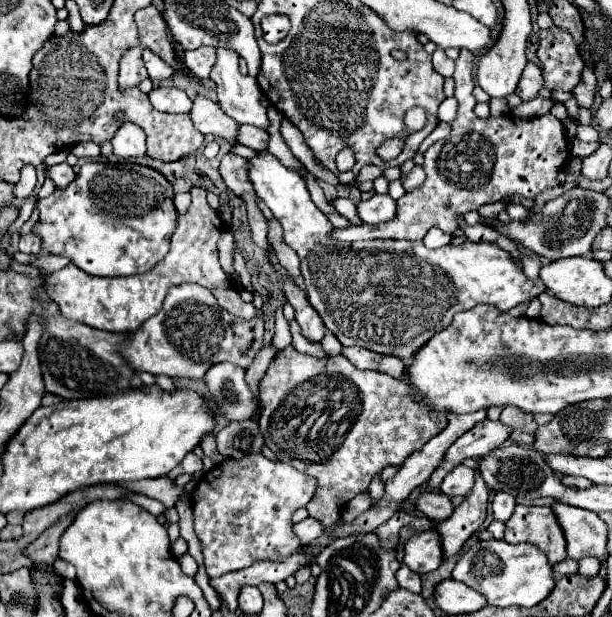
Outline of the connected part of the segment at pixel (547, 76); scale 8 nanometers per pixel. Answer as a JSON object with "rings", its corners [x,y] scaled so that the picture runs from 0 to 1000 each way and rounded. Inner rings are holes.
{"rings":[[[900,42],[894,49],[881,49],[881,65],[877,91],[887,104],[891,143],[936,146],[949,126],[953,97],[930,52]]]}

